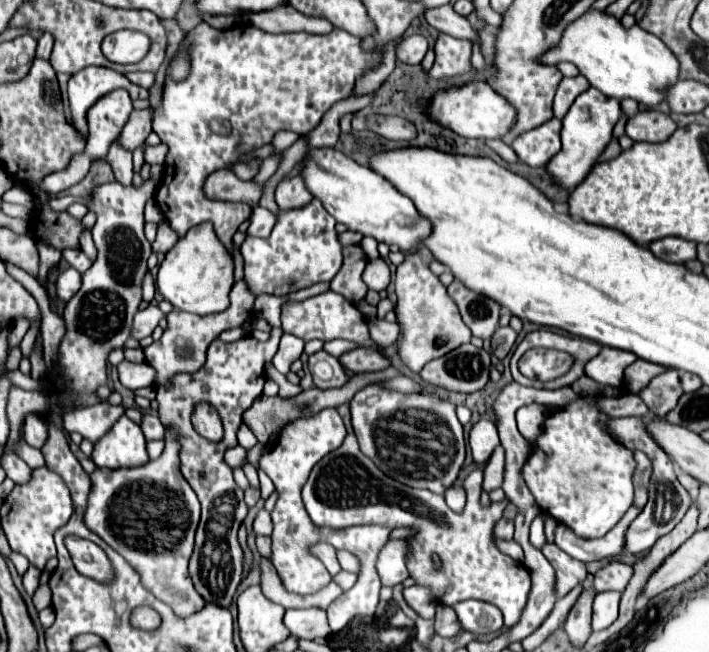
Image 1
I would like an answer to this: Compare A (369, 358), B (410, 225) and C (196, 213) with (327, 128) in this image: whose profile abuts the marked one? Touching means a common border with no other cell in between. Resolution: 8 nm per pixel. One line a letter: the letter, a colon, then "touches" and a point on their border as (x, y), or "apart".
A: apart
B: touches (321, 147)
C: touches (326, 112)

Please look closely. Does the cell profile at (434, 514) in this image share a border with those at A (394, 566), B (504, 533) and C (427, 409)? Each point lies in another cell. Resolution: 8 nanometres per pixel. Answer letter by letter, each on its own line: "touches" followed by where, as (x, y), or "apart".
A: touches (408, 557)
B: touches (495, 527)
C: touches (384, 472)

